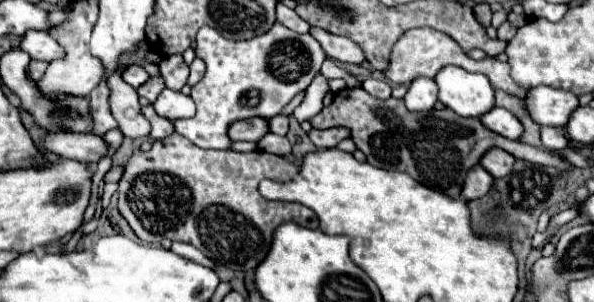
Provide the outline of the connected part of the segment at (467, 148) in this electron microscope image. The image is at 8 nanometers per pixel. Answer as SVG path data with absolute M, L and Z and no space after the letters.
M344 88L334 94L330 106L324 106L312 120L312 128L334 128L346 126L352 130L352 140L356 142L358 150L366 154L366 160L384 170L400 170L410 174L420 184L442 192L450 198L460 198L462 184L466 180L466 172L480 162L480 158L490 148L502 148L510 152L514 158L528 160L532 164L542 166L556 166L568 168L570 164L564 162L558 152L548 148L536 148L522 144L518 140L506 140L496 132L486 130L478 118L462 118L450 108L444 110L430 110L426 114L408 112L404 100L388 98L378 100L370 96L364 88Z

